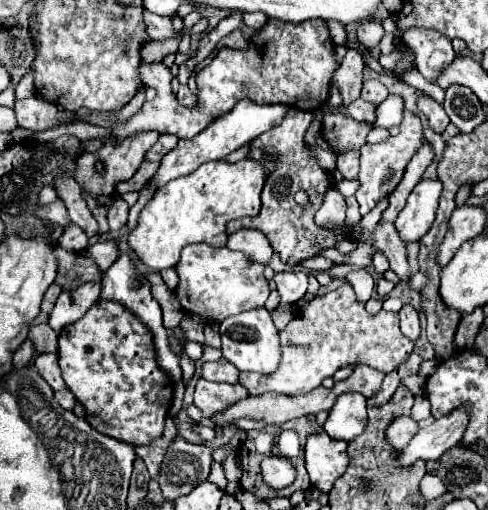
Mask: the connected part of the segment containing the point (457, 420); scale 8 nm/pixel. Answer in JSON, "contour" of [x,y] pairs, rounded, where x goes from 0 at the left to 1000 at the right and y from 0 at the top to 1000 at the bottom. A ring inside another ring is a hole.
{"contour":[[[939,798],[926,814],[910,814],[885,833],[865,837],[840,873],[820,884],[820,912],[844,912],[857,900],[893,904],[910,884],[947,865],[947,845],[955,845],[955,798]]]}

